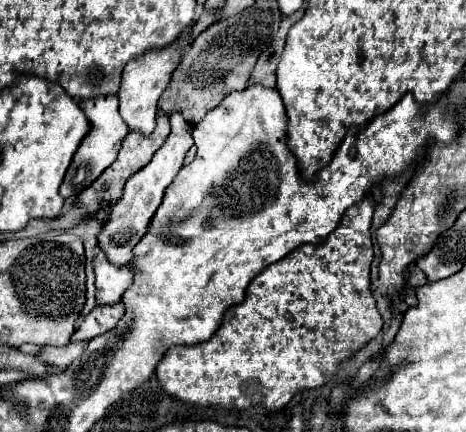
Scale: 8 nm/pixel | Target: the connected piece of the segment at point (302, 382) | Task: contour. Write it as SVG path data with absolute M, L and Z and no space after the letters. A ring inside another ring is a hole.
M365 197L347 211L339 231L331 233L325 243L301 245L291 255L261 271L247 287L245 301L225 313L223 325L209 341L191 347L171 347L155 369L161 389L173 399L191 405L221 405L227 409L261 405L267 411L279 411L295 393L323 387L339 365L365 347L383 325L369 283L369 267L373 261L369 227L373 207L375 201Z

